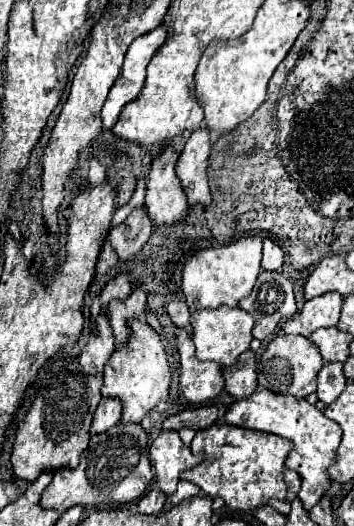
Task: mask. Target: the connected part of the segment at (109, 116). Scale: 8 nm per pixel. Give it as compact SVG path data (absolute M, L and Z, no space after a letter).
M159 26L157 30L153 30L149 34L143 34L129 46L129 50L125 54L125 62L121 66L121 74L119 74L117 82L113 84L109 98L101 112L103 130L111 130L115 126L121 110L125 108L125 104L133 102L133 98L137 98L137 94L141 94L149 58L153 58L153 54L161 48L161 42L165 42L163 26Z

